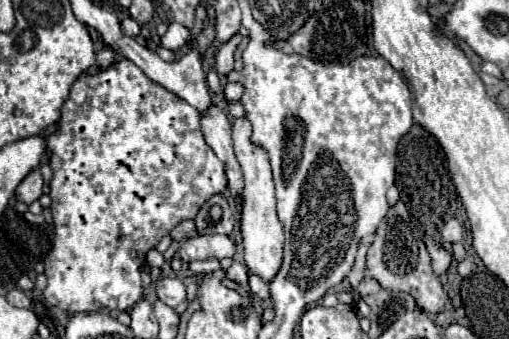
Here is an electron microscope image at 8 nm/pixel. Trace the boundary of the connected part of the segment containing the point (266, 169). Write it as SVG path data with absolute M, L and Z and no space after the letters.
M245 117L233 121L235 155L239 159L239 165L245 177L241 235L243 235L243 247L245 247L245 263L249 271L257 273L265 281L271 281L277 269L281 267L285 237L283 237L283 225L277 219L277 211L275 211L275 183L273 183L271 165L269 165L269 153L261 145L251 141L251 133L253 133L253 127Z

